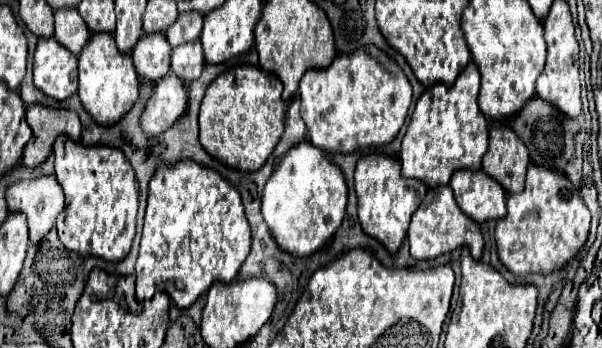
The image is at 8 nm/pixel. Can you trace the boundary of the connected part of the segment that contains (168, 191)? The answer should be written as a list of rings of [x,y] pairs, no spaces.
[[[180,160],[174,164],[160,164],[150,180],[148,208],[144,216],[142,244],[136,260],[136,298],[146,302],[152,298],[152,288],[166,292],[178,308],[192,306],[216,280],[234,280],[246,256],[250,254],[250,226],[244,216],[244,206],[238,190],[226,182],[216,170],[196,164],[194,160]]]

